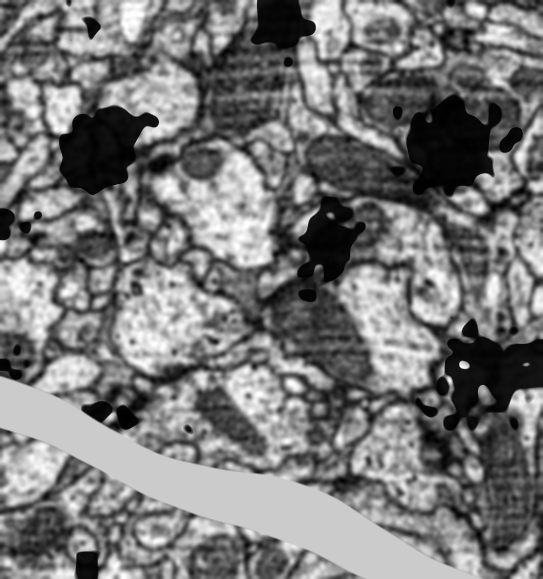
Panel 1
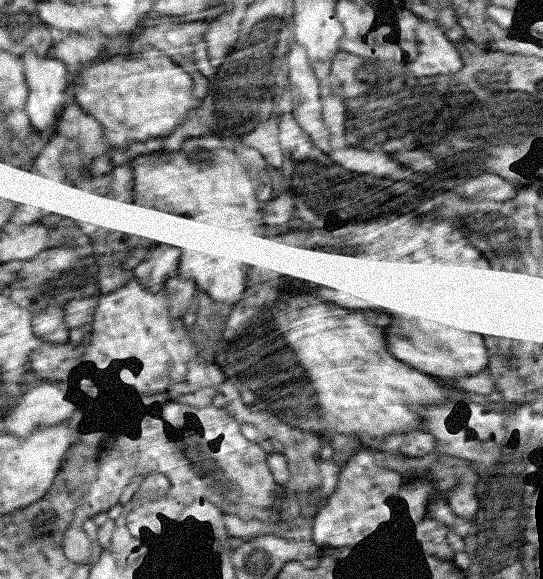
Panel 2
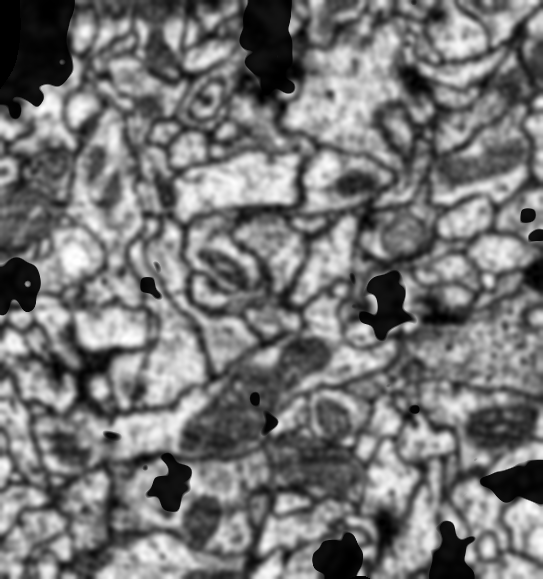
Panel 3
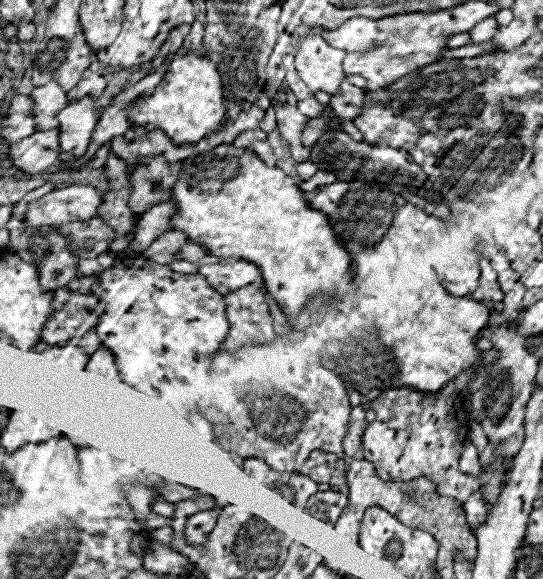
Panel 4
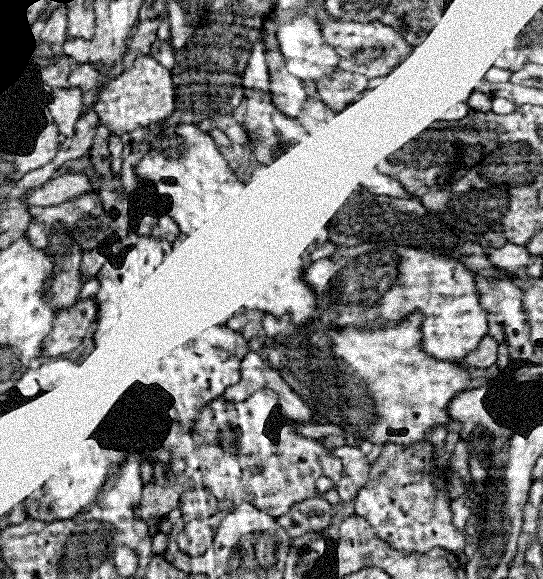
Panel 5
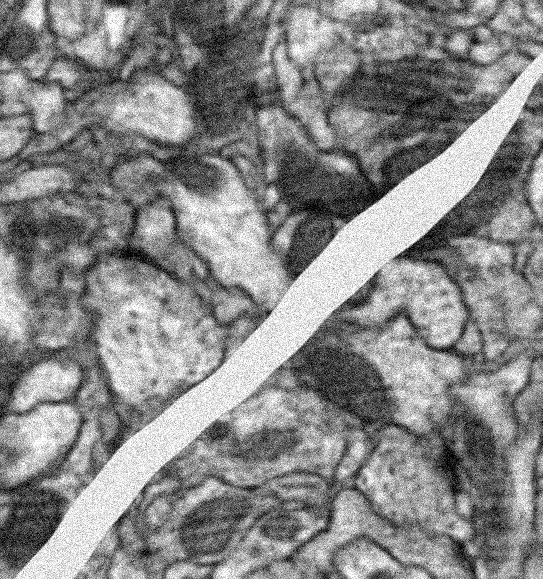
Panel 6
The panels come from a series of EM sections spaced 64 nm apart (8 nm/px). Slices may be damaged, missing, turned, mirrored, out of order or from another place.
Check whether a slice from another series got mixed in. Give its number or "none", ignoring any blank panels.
3

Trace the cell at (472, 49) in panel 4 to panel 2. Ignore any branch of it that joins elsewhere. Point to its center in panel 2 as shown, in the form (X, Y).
(439, 59)

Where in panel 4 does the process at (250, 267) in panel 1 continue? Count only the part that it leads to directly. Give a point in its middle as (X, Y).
(250, 212)

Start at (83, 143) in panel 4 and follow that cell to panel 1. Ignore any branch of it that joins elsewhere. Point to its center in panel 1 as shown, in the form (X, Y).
(63, 102)

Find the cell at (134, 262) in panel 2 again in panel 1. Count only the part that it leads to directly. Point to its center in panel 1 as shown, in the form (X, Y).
(150, 218)

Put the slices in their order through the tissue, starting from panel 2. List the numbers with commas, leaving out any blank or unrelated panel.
2, 1, 5, 6, 4

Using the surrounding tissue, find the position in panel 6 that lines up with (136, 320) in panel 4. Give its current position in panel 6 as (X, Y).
(138, 344)

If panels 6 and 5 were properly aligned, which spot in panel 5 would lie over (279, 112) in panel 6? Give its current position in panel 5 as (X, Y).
(274, 111)

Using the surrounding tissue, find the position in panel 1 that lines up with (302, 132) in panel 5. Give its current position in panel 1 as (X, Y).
(333, 126)

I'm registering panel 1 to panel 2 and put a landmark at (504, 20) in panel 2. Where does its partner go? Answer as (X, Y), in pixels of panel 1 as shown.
(481, 12)

